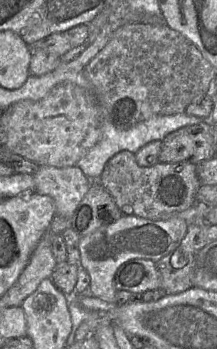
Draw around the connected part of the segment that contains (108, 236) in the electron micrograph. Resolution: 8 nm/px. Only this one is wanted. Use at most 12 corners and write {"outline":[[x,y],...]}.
{"outline":[[123,214],[80,237],[89,294],[117,302],[114,278],[133,259],[180,247],[185,220]]}

